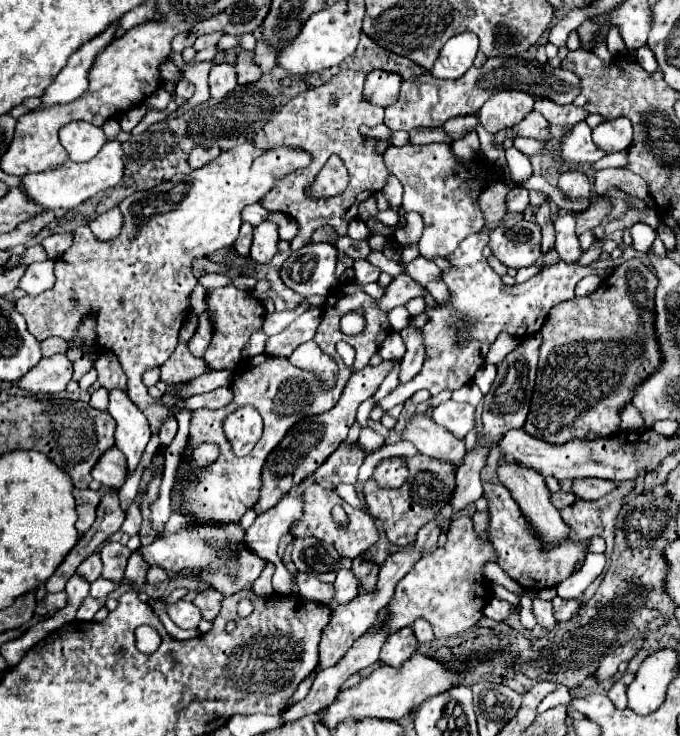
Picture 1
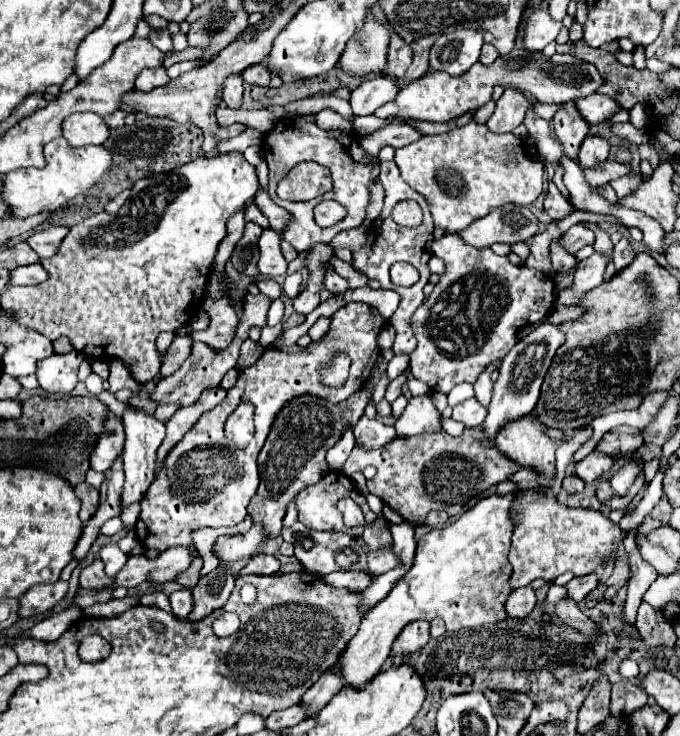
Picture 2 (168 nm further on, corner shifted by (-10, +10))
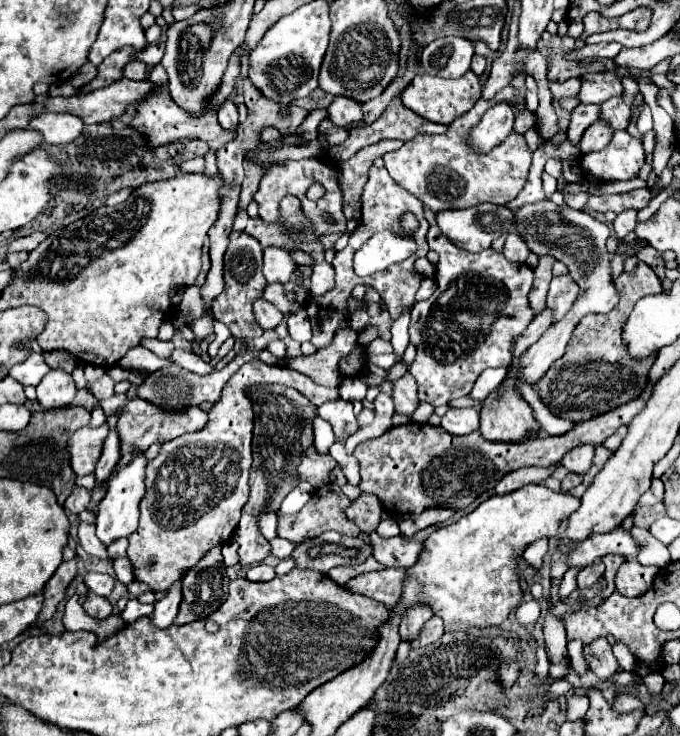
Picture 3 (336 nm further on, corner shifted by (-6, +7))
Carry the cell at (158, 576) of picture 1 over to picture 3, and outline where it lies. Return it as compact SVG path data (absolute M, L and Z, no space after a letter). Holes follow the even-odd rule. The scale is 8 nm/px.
M94 571L86 573L84 583L86 583L86 587L88 587L92 593L102 595L102 597L110 595L110 591L112 591L112 587L114 587L114 579L112 579L112 577L108 577L108 575L104 575L104 573L94 573Z

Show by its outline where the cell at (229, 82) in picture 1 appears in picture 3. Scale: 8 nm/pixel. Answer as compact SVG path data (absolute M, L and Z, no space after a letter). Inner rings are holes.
M232 101L222 103L222 107L218 109L218 121L220 121L222 129L236 131L236 127L238 127L238 109Z

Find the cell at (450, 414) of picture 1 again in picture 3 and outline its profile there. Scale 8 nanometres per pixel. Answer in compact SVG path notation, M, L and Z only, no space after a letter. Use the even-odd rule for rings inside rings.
M466 407L466 409L448 409L448 413L442 417L442 427L452 435L468 435L478 429L478 409Z

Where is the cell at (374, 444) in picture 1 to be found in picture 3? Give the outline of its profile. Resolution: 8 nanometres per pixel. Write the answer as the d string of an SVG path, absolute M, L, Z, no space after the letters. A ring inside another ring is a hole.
M346 377L346 381L342 381L340 385L340 393L342 393L342 399L346 401L362 401L364 395L366 395L366 385L358 379L358 377Z

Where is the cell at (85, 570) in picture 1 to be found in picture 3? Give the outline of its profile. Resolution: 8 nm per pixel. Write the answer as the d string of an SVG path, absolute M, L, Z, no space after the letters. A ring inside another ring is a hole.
M88 591L88 597L86 597L86 601L84 601L82 607L84 607L84 611L86 611L90 617L94 617L94 619L106 619L106 617L112 615L112 605L110 605L110 601L104 599L104 597L98 597L98 595L90 593L90 591Z

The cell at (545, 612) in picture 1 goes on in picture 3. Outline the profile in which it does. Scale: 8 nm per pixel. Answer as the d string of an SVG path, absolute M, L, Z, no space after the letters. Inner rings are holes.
M596 639L592 645L588 645L584 649L584 655L590 663L590 671L602 679L602 681L610 681L612 683L612 675L618 673L618 663L612 655L612 649L608 645L606 639Z

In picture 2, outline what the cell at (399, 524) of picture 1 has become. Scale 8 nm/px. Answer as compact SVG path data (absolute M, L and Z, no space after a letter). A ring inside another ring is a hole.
M480 426L466 428L464 434L456 438L446 432L438 432L394 438L378 450L362 450L356 446L342 471L350 476L367 466L376 466L378 470L376 476L368 480L370 494L376 494L384 504L400 512L412 526L422 526L432 510L446 510L450 516L460 514L470 498L506 480L520 468L496 448L486 446Z

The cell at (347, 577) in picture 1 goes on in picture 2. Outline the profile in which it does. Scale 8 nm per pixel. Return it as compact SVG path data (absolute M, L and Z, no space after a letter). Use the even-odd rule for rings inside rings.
M390 548L386 550L376 550L376 552L370 552L368 554L368 566L366 566L366 572L370 576L378 576L378 574L384 574L388 570L392 570L394 566L398 566L394 554Z

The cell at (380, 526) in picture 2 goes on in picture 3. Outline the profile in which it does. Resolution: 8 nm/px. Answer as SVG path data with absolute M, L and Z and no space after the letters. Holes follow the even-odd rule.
M360 493L360 497L354 499L352 505L346 508L348 519L354 521L362 529L362 533L370 533L378 527L380 513L382 513L382 505L378 497L374 497L372 493Z

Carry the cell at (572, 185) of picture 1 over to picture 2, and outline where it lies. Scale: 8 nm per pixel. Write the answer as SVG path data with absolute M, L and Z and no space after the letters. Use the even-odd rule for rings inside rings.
M588 136L580 146L578 164L584 168L596 168L600 162L608 158L608 152L610 152L610 144L606 138Z

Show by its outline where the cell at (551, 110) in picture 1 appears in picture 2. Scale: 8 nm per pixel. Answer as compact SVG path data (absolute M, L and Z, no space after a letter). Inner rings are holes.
M590 94L586 98L578 98L578 100L574 100L574 104L588 124L606 122L610 114L620 110L620 106L604 94Z

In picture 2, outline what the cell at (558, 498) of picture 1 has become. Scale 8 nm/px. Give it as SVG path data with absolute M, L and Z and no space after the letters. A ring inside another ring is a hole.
M568 474L562 482L562 486L566 488L568 494L574 494L574 492L582 492L584 490L584 482L576 476L576 474Z

